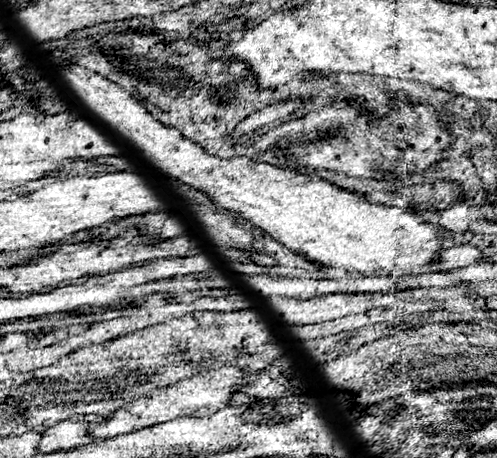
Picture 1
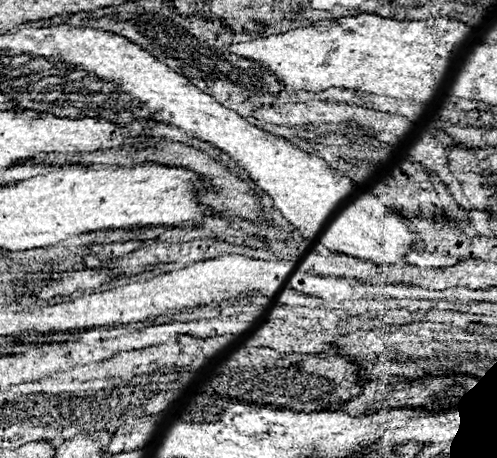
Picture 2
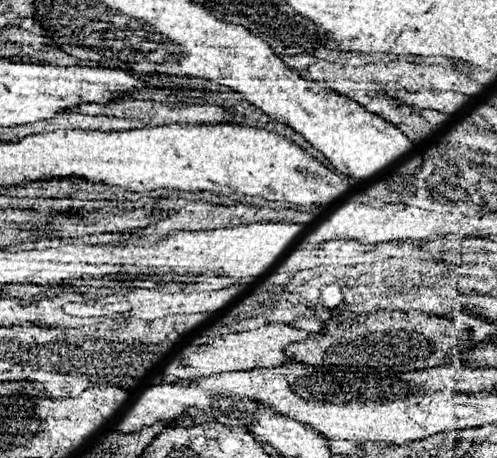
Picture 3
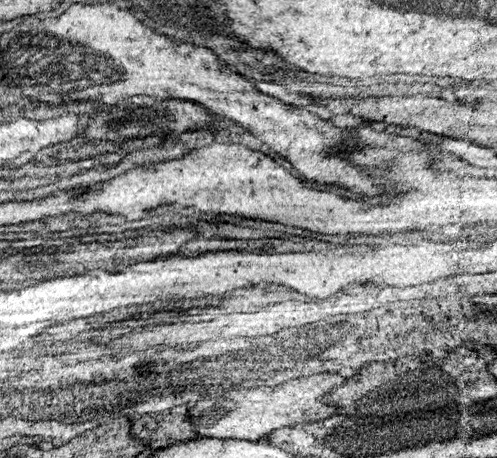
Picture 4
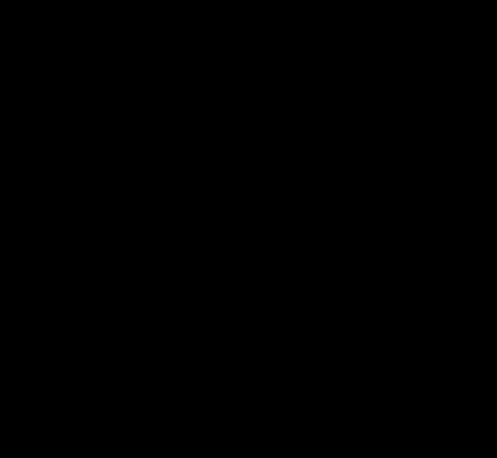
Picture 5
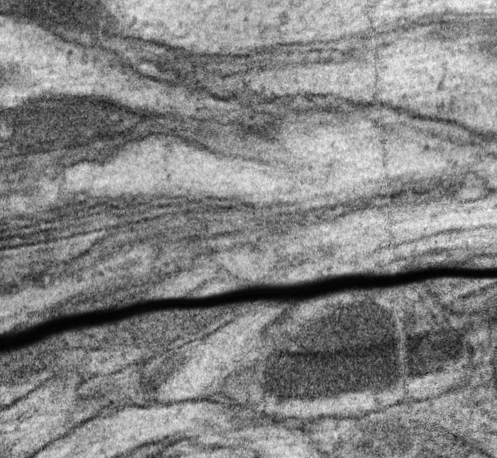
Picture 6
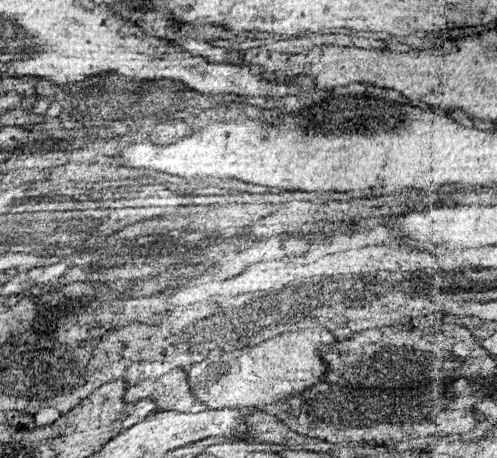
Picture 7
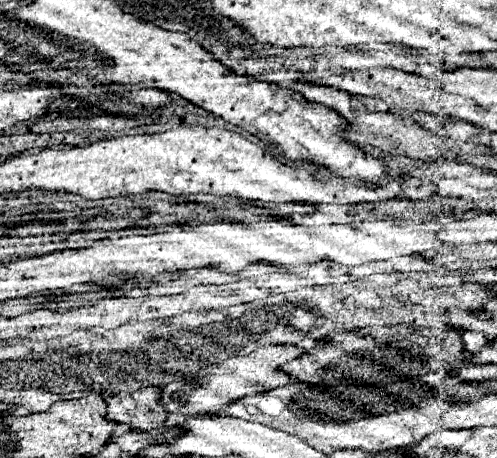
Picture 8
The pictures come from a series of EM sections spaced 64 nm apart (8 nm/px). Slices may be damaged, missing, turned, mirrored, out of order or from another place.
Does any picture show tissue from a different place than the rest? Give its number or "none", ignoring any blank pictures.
none

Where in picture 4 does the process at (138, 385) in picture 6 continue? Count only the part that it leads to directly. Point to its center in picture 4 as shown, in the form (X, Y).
(165, 429)

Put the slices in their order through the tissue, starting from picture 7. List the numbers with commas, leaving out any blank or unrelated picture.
7, 6, 4, 8, 3, 2, 1

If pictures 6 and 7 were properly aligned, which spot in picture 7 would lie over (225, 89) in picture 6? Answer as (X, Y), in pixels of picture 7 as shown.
(287, 73)

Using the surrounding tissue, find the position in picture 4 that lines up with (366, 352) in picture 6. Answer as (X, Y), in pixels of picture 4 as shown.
(430, 415)

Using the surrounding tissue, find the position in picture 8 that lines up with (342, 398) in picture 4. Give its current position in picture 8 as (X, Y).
(312, 366)

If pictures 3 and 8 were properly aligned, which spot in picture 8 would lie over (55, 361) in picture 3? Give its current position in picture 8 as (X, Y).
(22, 380)

